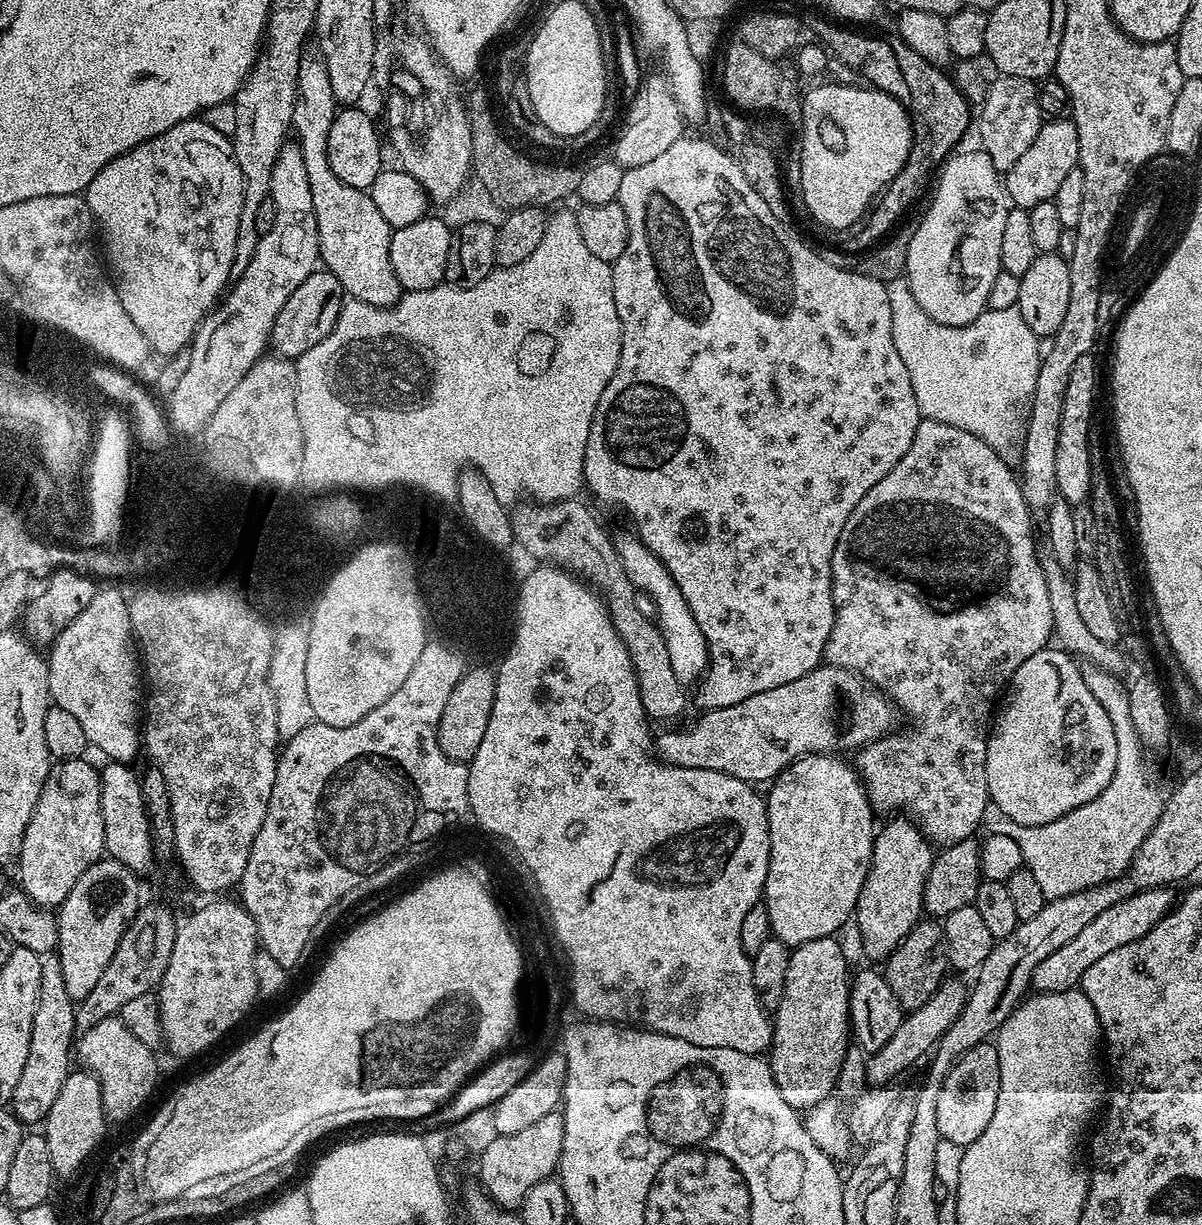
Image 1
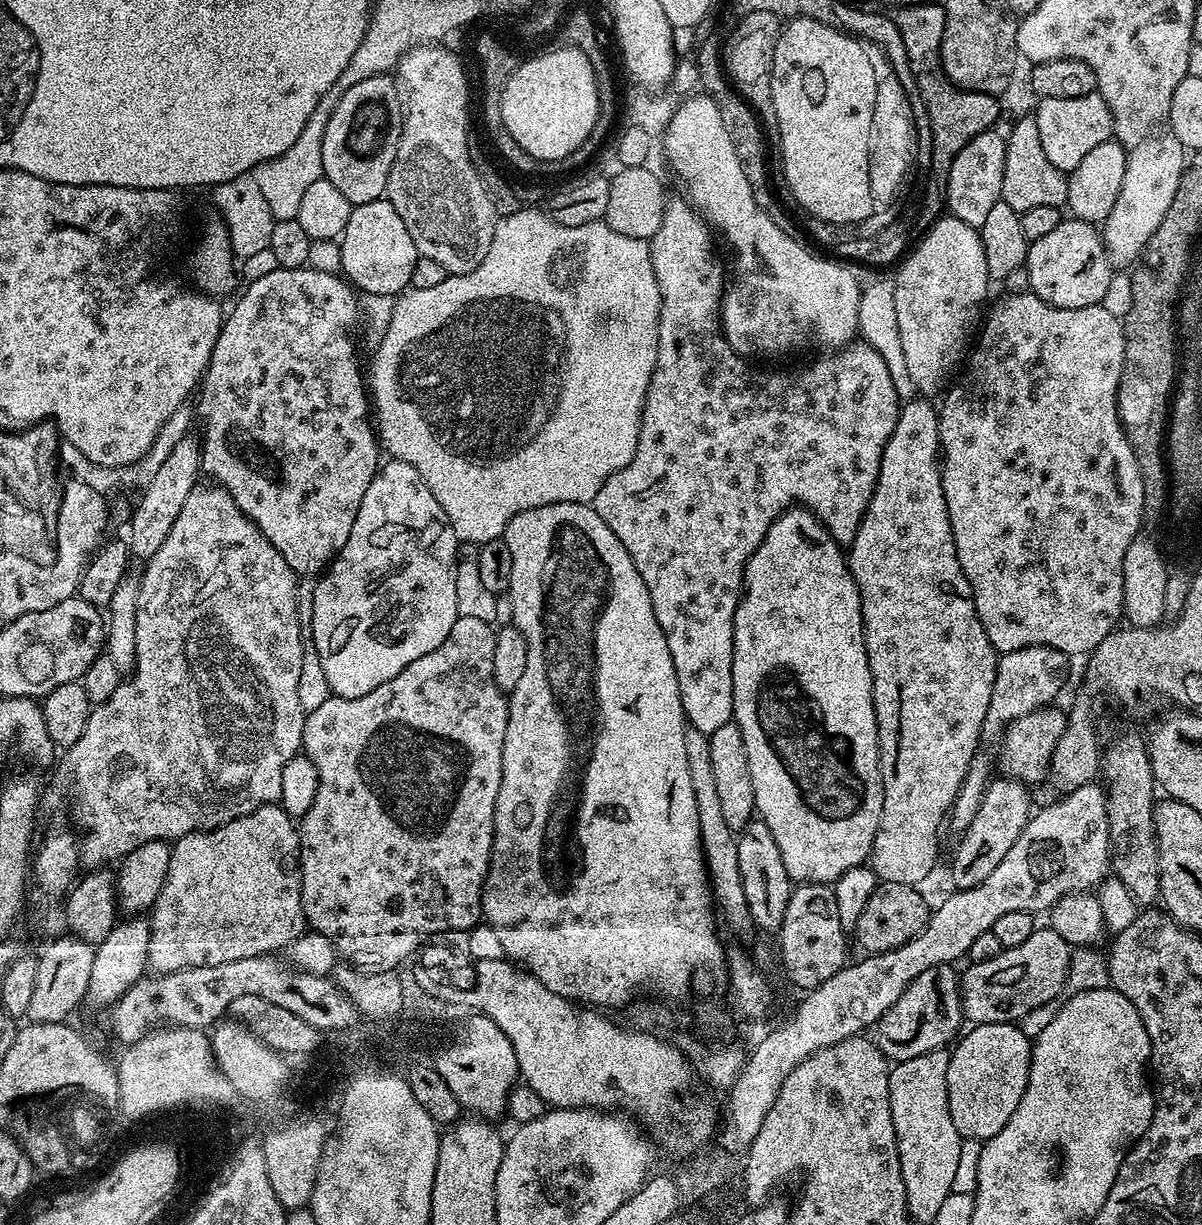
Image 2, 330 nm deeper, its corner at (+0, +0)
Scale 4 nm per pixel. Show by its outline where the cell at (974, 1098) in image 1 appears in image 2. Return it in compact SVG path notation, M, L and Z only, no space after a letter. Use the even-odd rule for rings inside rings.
M984 1023L973 1025L970 1031L967 1030L959 1037L959 1040L955 1043L955 1046L951 1049L948 1057L947 1064L947 1098L950 1102L950 1116L954 1121L954 1128L958 1130L960 1136L963 1139L979 1140L981 1142L988 1141L991 1137L998 1134L999 1130L1005 1128L1006 1122L1008 1122L1013 1114L1014 1110L1018 1108L1021 1104L1022 1094L1028 1088L1028 1078L1029 1078L1029 1062L1034 1055L1034 1050L1032 1047L1031 1039L1025 1035L1023 1031L1019 1028L1019 1025L1015 1023Z

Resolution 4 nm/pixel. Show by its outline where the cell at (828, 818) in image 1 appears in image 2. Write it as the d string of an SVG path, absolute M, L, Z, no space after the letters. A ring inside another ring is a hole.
M793 506L782 513L748 560L740 605L734 610L732 673L732 714L746 742L759 819L774 836L792 882L831 886L846 870L861 867L871 857L884 791L858 586L841 545L807 508Z

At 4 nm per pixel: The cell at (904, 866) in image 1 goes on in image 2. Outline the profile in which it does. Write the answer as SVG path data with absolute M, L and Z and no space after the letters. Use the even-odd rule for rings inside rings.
M913 398L900 409L898 426L886 444L882 454L882 466L878 470L878 482L870 502L866 506L866 514L858 526L858 534L847 549L848 569L852 571L854 582L858 586L860 605L864 615L864 641L866 654L870 662L872 675L872 697L874 698L874 714L878 722L878 738L880 739L880 773L882 774L882 822L878 822L878 834L874 838L874 846L870 857L870 867L876 872L880 882L902 882L913 886L923 885L923 880L936 868L936 859L940 856L940 827L945 827L948 813L952 811L952 803L966 778L966 770L981 747L980 731L986 718L986 710L990 706L990 694L994 694L994 678L996 677L996 661L998 653L990 638L986 638L986 630L982 630L982 622L976 613L974 598L970 590L970 582L966 574L962 574L962 566L956 557L954 534L950 530L950 518L946 510L946 498L940 485L941 465L938 463L940 451L940 418L935 407L931 408L924 398Z

